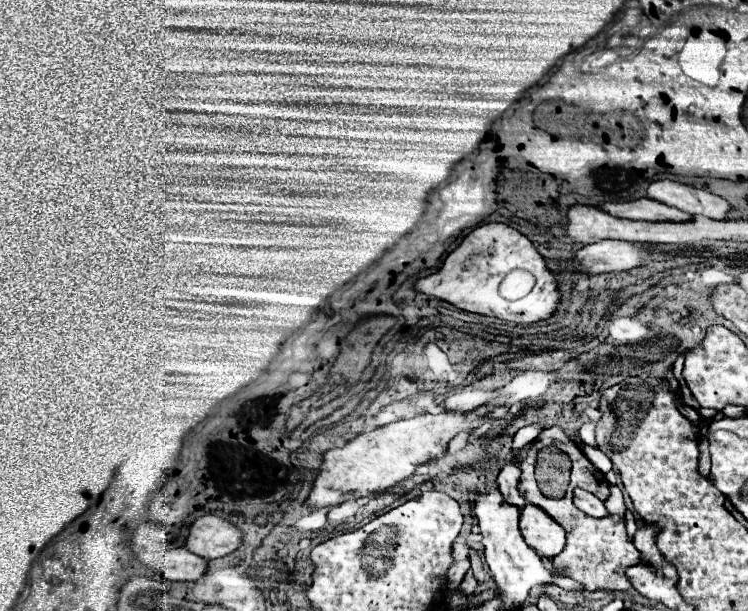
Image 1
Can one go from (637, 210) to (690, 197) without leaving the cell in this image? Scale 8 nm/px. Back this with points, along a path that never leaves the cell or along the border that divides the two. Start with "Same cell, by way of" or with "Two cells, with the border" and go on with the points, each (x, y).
Two cells, with the border (647, 198), (674, 206), (694, 217)

